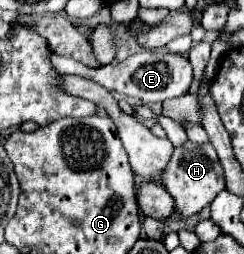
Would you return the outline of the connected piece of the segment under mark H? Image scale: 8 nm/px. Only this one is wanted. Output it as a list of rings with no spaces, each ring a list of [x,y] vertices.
[[[188,141],[180,149],[174,149],[174,155],[166,167],[162,185],[172,193],[174,203],[176,203],[176,211],[180,215],[190,217],[190,215],[200,213],[226,187],[224,185],[224,169],[222,169],[222,163],[216,155],[216,149],[210,143],[196,145],[192,141]]]

